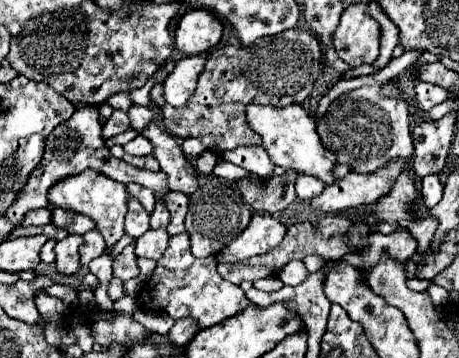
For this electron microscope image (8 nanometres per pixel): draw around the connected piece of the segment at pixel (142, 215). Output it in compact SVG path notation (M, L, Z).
M128 198L128 214L126 214L126 226L124 232L130 238L140 238L144 232L150 230L150 214L146 210L142 210L140 202L136 202L136 198Z

